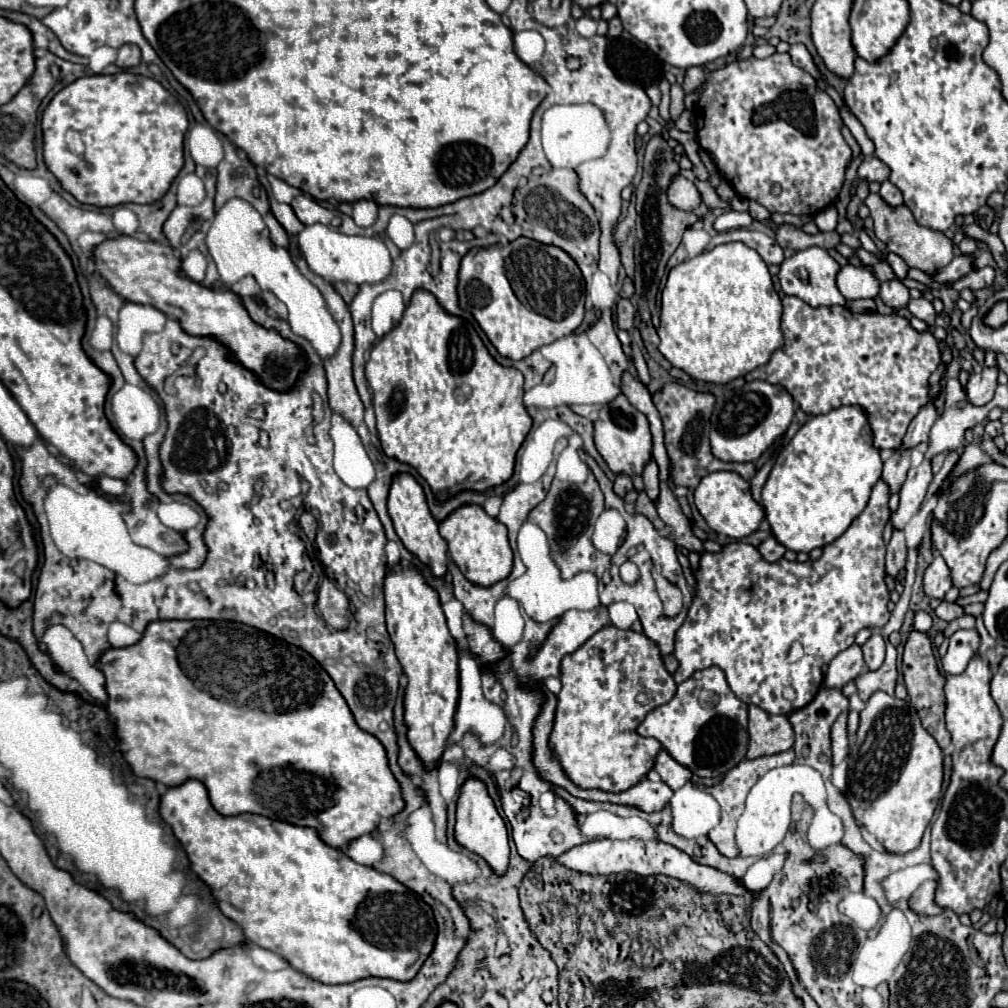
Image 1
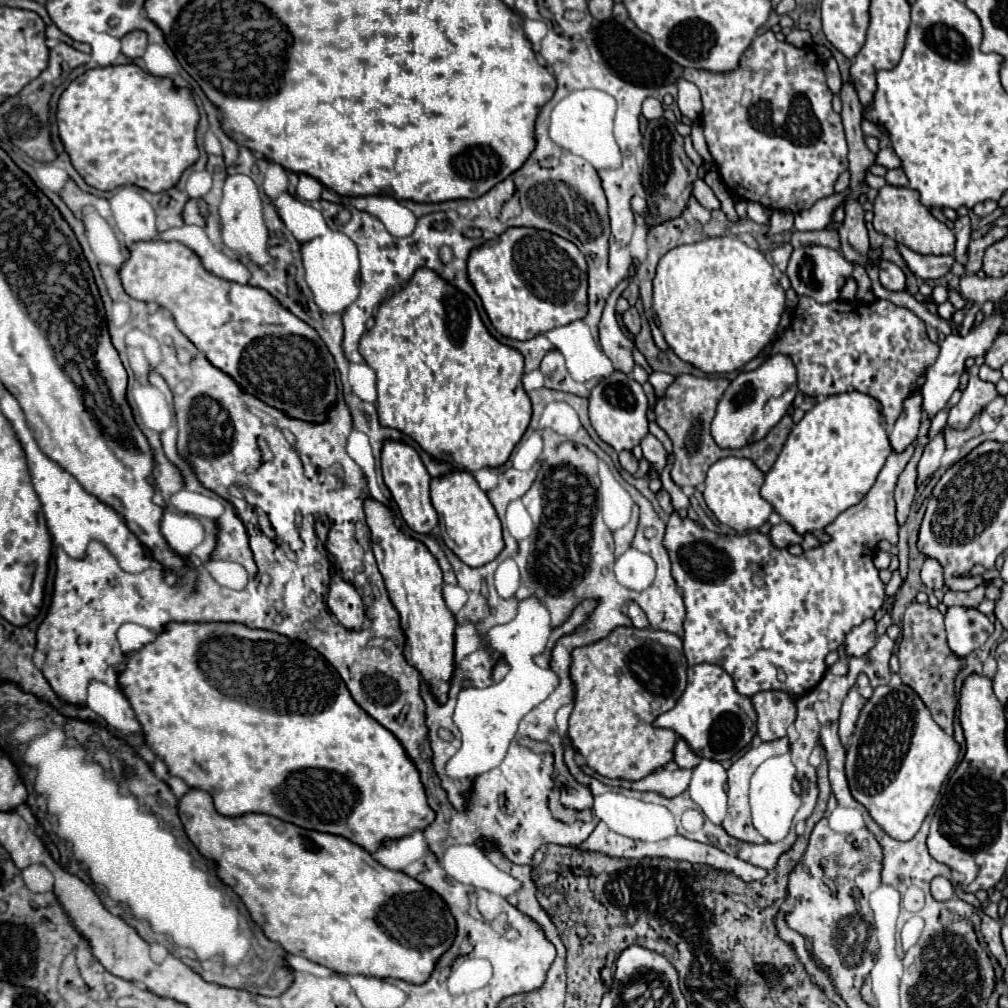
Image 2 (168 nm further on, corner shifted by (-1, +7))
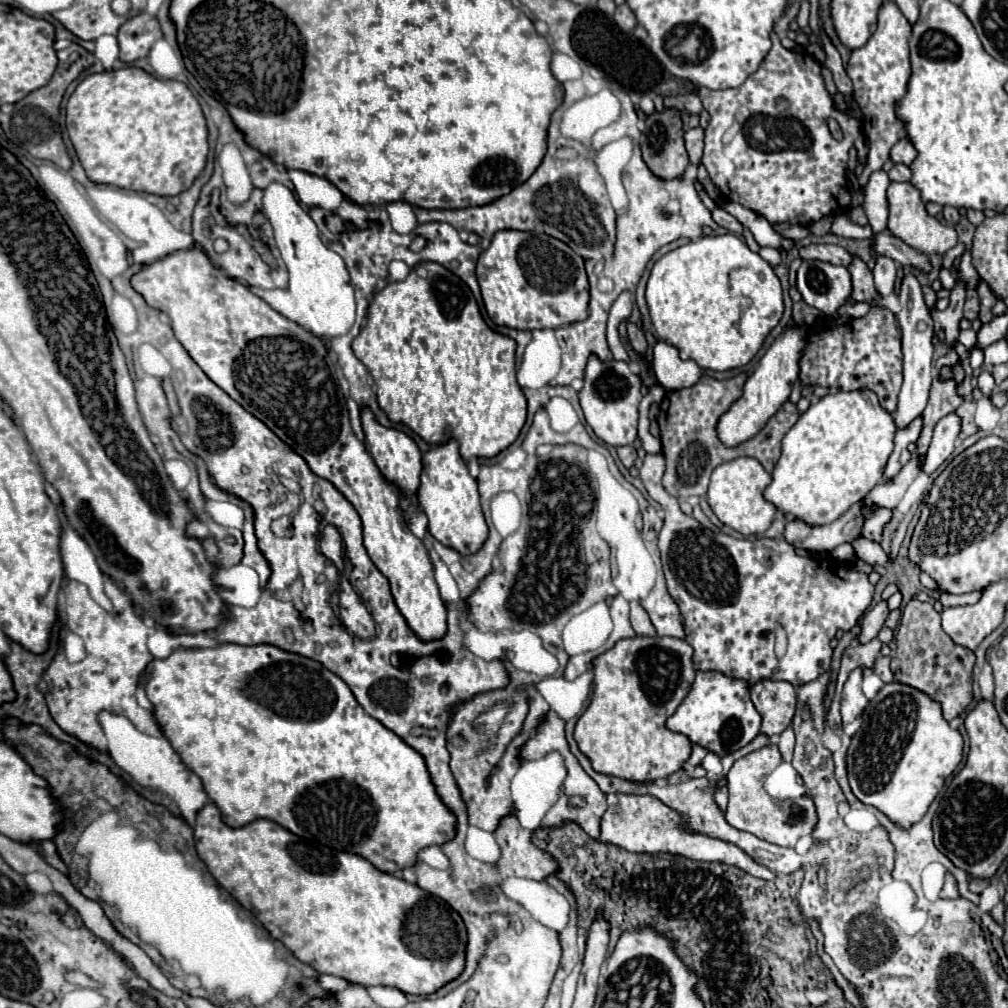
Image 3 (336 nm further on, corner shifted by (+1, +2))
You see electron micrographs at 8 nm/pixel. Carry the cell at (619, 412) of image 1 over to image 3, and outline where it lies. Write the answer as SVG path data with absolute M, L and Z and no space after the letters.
M590 357L586 363L584 387L578 391L578 397L588 425L606 445L632 445L638 437L638 403L642 399L640 387L640 377L630 371L626 361L598 361L598 357Z

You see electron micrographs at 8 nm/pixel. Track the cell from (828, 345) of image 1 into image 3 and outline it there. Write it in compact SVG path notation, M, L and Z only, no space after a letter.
M870 307L868 315L862 319L810 333L800 359L800 379L802 385L838 387L844 391L872 389L878 395L880 405L892 413L902 385L902 347L894 315L886 307Z

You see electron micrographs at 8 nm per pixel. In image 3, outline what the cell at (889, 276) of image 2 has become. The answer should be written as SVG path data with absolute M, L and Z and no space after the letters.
M876 257L876 265L872 269L874 283L880 295L890 295L894 291L894 279L896 279L896 265L888 257Z

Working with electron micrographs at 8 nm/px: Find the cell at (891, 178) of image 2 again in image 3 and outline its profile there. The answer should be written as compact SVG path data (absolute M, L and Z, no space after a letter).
M898 163L890 169L888 175L890 175L892 181L910 181L910 177L912 177L910 167L908 165L898 165Z

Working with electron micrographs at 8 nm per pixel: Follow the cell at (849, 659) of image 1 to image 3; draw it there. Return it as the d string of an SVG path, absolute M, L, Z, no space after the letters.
M880 601L880 603L876 603L872 609L868 609L866 615L864 615L862 627L860 627L858 641L860 641L860 643L866 643L866 641L874 639L874 637L878 635L878 631L882 629L882 625L884 625L888 613L890 613L890 609L888 609L888 603L886 603L886 601Z

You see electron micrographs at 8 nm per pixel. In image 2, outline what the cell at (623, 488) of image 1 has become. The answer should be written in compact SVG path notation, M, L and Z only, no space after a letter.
M620 452L620 466L622 466L626 472L634 474L634 472L638 470L638 460L632 456L632 452Z

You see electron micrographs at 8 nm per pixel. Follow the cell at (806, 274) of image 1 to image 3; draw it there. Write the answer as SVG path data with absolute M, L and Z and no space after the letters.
M802 261L796 287L802 299L824 315L834 315L852 293L848 269L824 261Z

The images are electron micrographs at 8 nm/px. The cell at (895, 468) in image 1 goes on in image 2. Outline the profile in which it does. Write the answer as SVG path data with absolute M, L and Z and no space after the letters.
M916 390L906 402L904 402L904 410L900 414L900 418L896 420L896 424L890 428L890 446L894 452L904 452L910 444L914 444L916 436L918 436L918 428L920 428L920 420L922 420L922 402L920 402L920 392Z

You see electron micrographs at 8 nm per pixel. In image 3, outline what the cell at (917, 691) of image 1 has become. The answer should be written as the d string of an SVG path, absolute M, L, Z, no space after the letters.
M916 597L910 599L902 611L900 627L896 633L896 653L892 655L890 669L894 679L916 687L936 699L942 705L946 721L958 717L972 701L972 669L976 655L962 645L954 645L940 625L940 613L932 603L922 603Z

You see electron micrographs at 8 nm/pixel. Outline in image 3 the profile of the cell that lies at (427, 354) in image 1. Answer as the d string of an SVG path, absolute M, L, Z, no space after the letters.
M426 261L420 263L416 267L412 267L410 275L404 281L390 281L382 291L378 291L374 295L374 299L368 305L368 313L366 313L366 325L364 329L358 333L358 337L352 341L352 351L354 355L366 365L366 369L372 373L374 383L376 383L376 397L380 407L386 411L386 415L394 421L394 423L404 423L408 425L414 433L418 433L426 443L438 445L438 443L446 443L450 437L460 441L460 455L468 461L470 457L494 457L498 455L502 449L506 449L508 445L512 445L520 433L520 429L524 427L526 421L526 397L516 381L516 367L514 367L514 351L516 351L516 341L508 335L496 333L494 329L490 329L486 325L486 321L480 315L478 303L470 291L470 287L454 273L450 273L450 269L446 269L444 265Z

